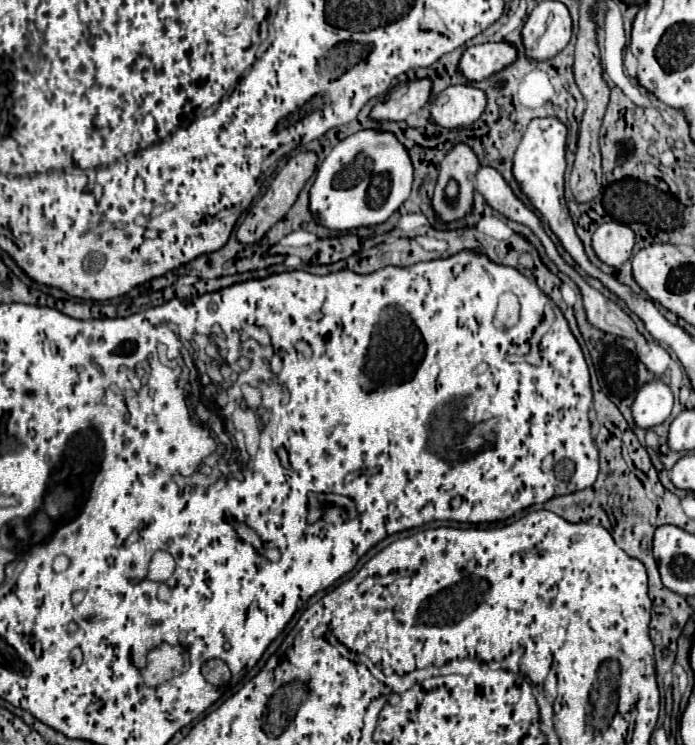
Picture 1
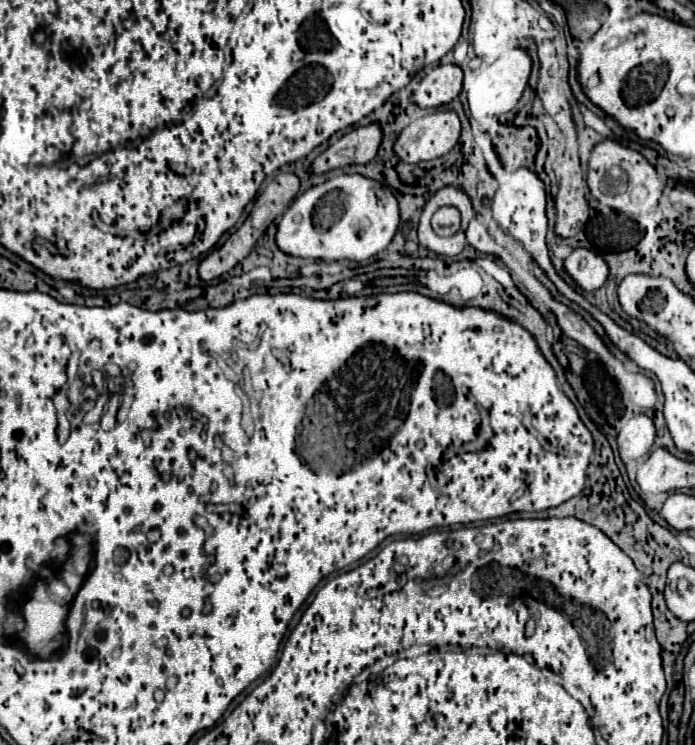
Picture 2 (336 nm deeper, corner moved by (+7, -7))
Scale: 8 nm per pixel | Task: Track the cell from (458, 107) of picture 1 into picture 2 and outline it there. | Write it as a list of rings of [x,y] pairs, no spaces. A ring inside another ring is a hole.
[[[437,110],[411,122],[397,138],[393,152],[407,164],[419,164],[425,160],[447,154],[459,140],[461,122],[455,112]]]

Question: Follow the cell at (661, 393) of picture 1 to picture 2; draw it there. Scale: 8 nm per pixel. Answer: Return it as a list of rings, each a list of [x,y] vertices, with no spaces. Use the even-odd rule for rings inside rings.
[[[639,414],[631,418],[623,430],[617,434],[617,446],[619,446],[619,456],[623,462],[627,460],[637,460],[645,454],[649,454],[651,446],[655,440],[655,426],[653,420],[645,414]]]

